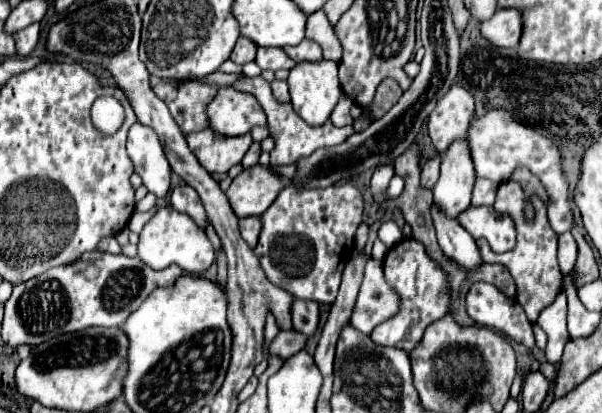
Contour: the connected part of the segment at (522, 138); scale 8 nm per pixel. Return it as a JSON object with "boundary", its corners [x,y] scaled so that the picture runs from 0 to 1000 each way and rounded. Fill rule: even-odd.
{"boundary":[[[816,269],[782,298],[779,356],[782,356],[782,385],[789,400],[792,429],[806,429],[822,443],[836,443],[836,438],[846,438],[852,414],[862,404],[875,404],[885,424],[892,424],[915,477],[915,496],[909,501],[915,550],[925,564],[939,564],[949,554],[952,521],[945,521],[942,433],[929,400],[929,361],[915,337],[905,337],[885,308],[862,303],[846,274]]]}

